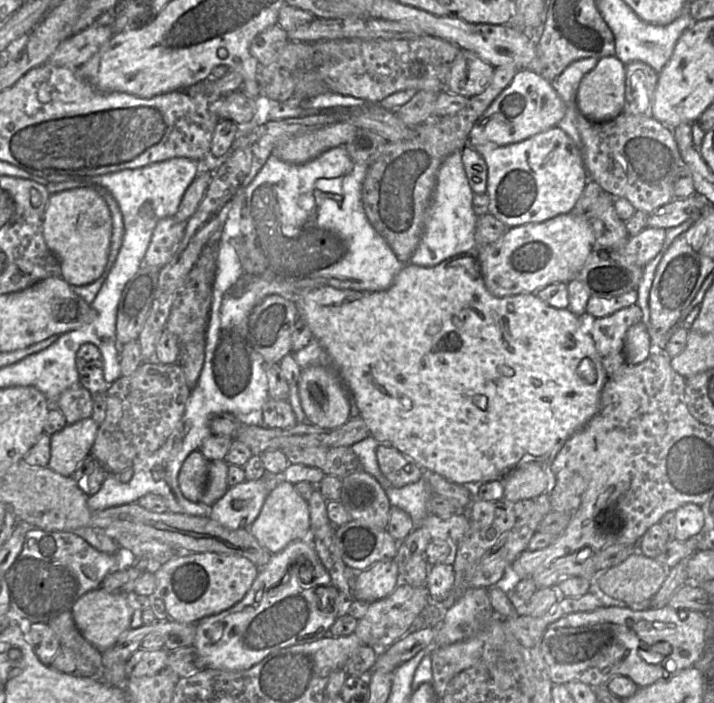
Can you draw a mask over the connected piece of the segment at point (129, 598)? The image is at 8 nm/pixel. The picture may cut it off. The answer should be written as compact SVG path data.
M99 587L80 597L73 605L71 612L82 636L102 653L113 646L118 638L131 628L134 595L121 591L108 592Z

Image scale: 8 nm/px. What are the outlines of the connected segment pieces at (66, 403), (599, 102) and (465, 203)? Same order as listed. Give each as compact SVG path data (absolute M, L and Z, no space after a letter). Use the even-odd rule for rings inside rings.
M77 383L63 391L53 406L61 411L67 424L74 424L91 417L92 395L81 383Z
M615 55L599 59L597 65L581 80L577 93L578 110L589 120L605 122L612 120L623 112L625 103L626 65Z
M457 151L445 159L438 171L424 232L408 263L433 267L450 257L474 253L477 216L473 210L473 197L474 192L463 166L462 153Z

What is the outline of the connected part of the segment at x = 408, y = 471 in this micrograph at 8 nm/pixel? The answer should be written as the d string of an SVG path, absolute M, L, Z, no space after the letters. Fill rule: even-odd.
M387 444L377 447L376 457L381 473L395 488L416 483L426 473L411 458Z

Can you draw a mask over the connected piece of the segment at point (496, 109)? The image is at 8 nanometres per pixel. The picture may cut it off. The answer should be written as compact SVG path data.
M520 69L510 84L476 120L469 135L469 144L472 147L484 144L514 144L557 126L565 113L566 105L552 82L533 71Z

